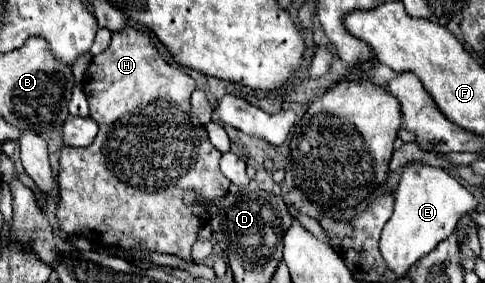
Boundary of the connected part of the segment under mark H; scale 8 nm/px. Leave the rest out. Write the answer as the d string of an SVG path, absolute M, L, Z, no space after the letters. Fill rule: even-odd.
M127 26L119 32L113 32L109 48L105 52L101 52L99 56L95 56L87 68L87 88L85 88L85 78L83 78L83 92L87 94L89 110L91 110L89 116L93 120L97 120L97 124L99 124L97 138L93 140L93 144L89 144L85 148L67 148L67 146L61 148L61 156L59 156L59 206L57 206L57 220L59 220L61 230L65 230L67 234L85 236L93 242L93 246L117 246L117 248L141 246L141 248L151 250L151 252L165 252L165 254L175 254L183 260L191 260L191 246L197 240L197 232L207 224L207 212L197 212L195 206L209 206L213 200L223 198L227 194L229 184L231 184L219 170L221 152L209 142L205 128L199 124L199 120L189 110L189 98L191 98L193 90L195 90L195 80L189 74L185 74L183 70L167 64L145 32L141 32L135 26ZM185 192L199 194L203 198L203 204L183 204Z

